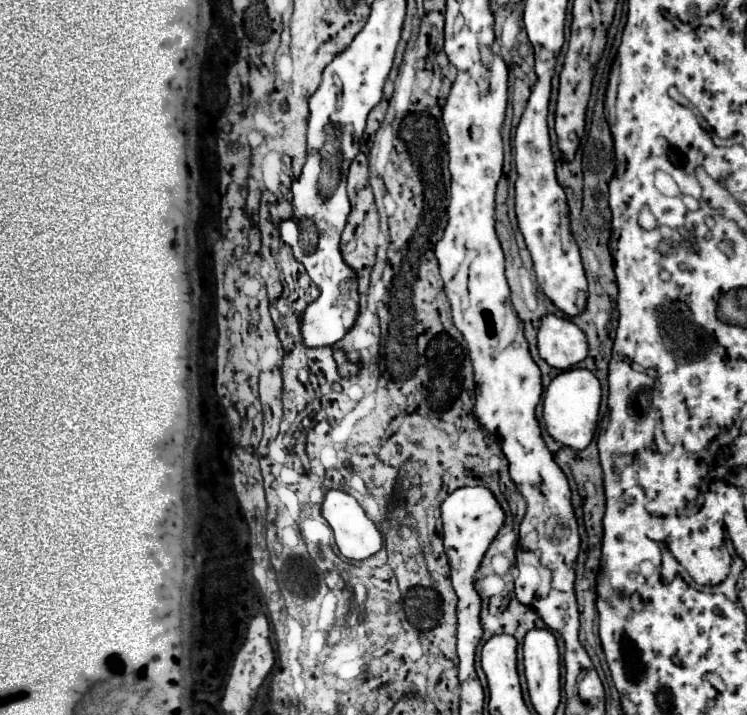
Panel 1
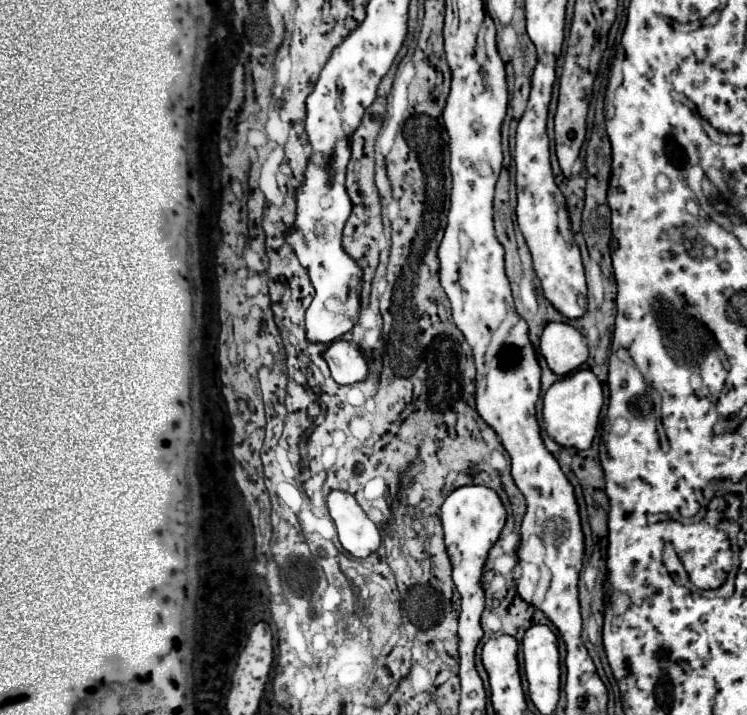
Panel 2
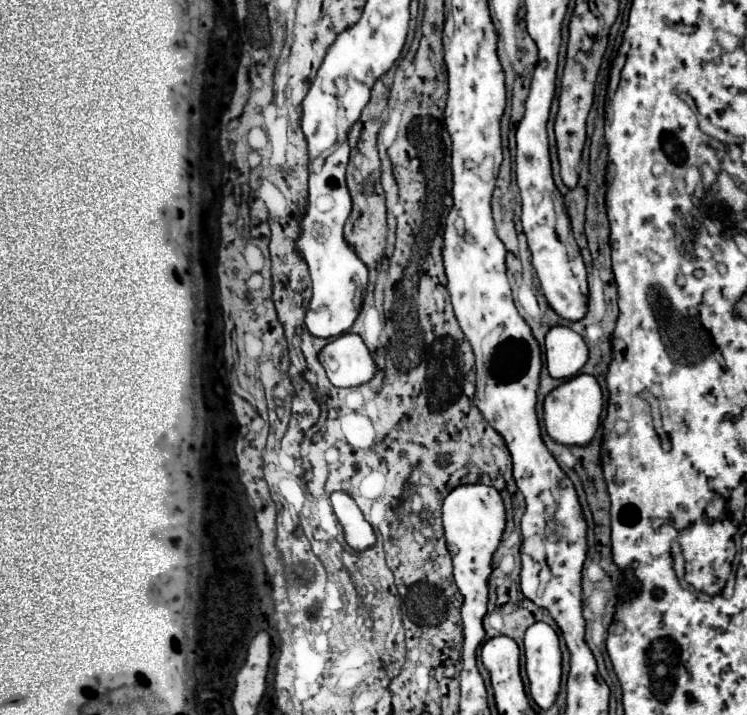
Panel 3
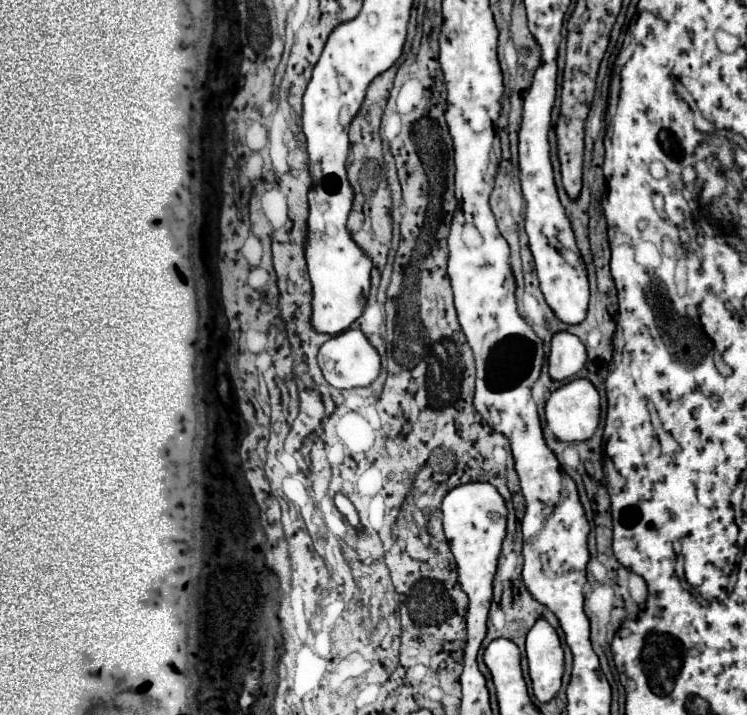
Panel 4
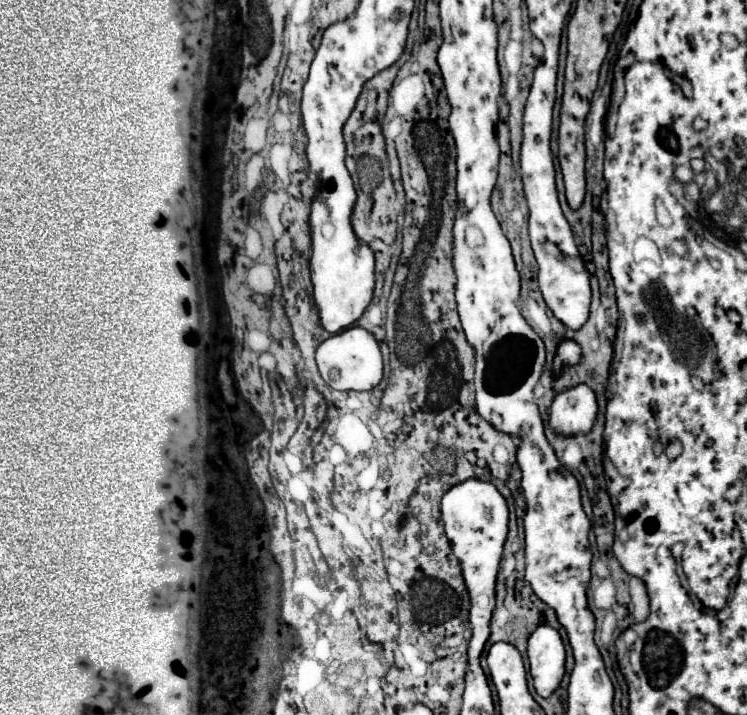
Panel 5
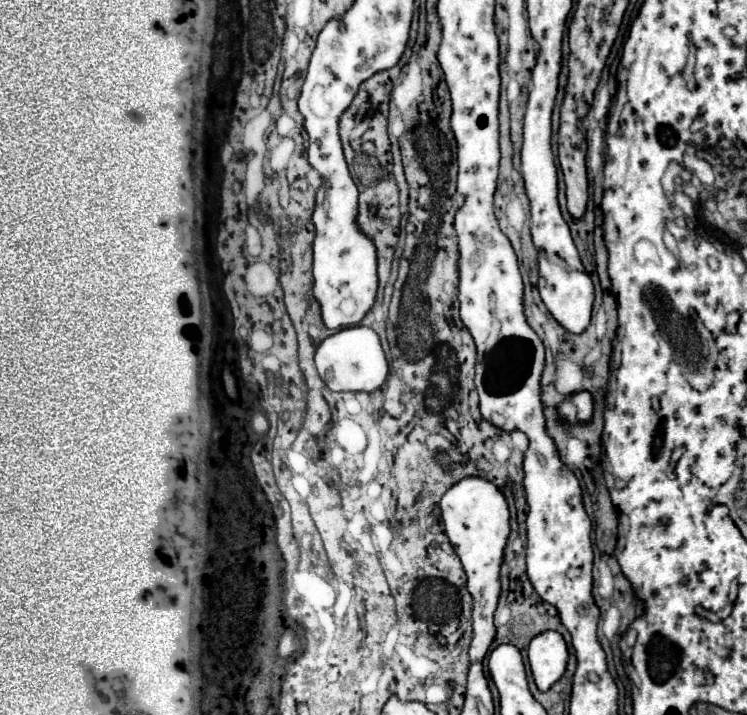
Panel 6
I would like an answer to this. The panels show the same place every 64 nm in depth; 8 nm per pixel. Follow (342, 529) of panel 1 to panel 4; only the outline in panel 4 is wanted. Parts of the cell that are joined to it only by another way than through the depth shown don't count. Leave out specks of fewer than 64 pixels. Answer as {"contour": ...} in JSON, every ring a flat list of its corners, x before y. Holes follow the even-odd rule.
{"contour":[[336,494,336,506,338,506,338,510,348,518,348,522,352,524,352,526,360,526,360,522,358,522,358,514,356,514,356,508,352,506,352,502,346,498,346,496,342,496,342,494]]}

